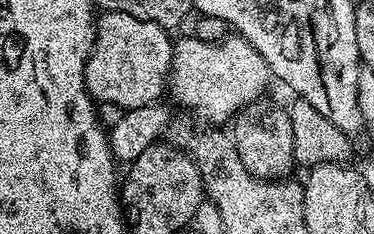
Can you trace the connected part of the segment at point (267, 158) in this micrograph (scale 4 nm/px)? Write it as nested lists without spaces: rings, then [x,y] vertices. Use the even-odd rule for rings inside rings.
[[[267,98],[254,100],[236,112],[229,124],[229,135],[241,158],[241,166],[262,180],[283,180],[296,167],[293,154],[293,122],[290,111],[279,104],[270,104]]]

